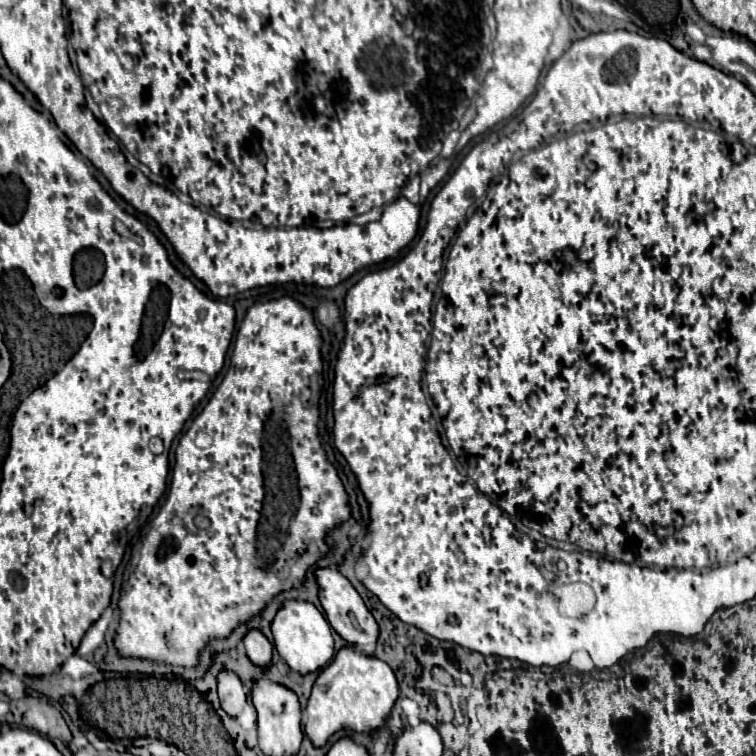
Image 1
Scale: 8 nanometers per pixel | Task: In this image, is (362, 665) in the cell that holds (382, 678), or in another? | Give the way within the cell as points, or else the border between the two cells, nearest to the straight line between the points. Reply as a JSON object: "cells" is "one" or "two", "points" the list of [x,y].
{"cells":"one","points":[[376,665]]}

